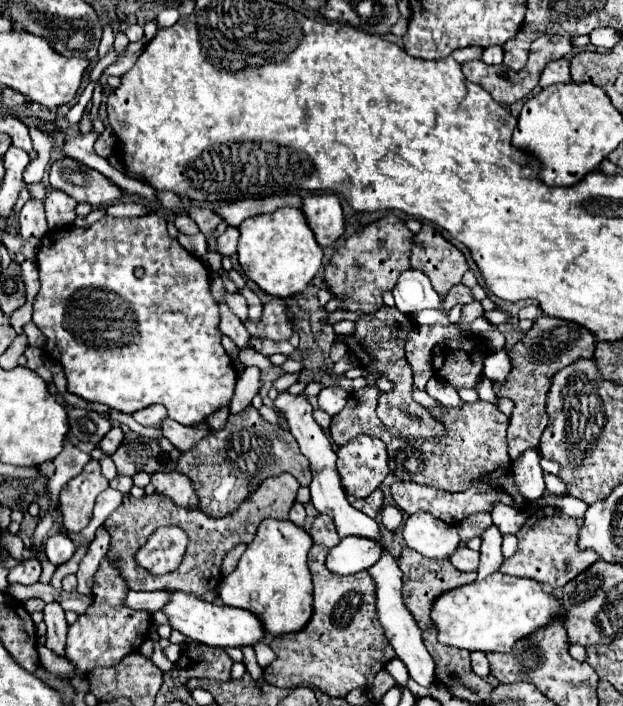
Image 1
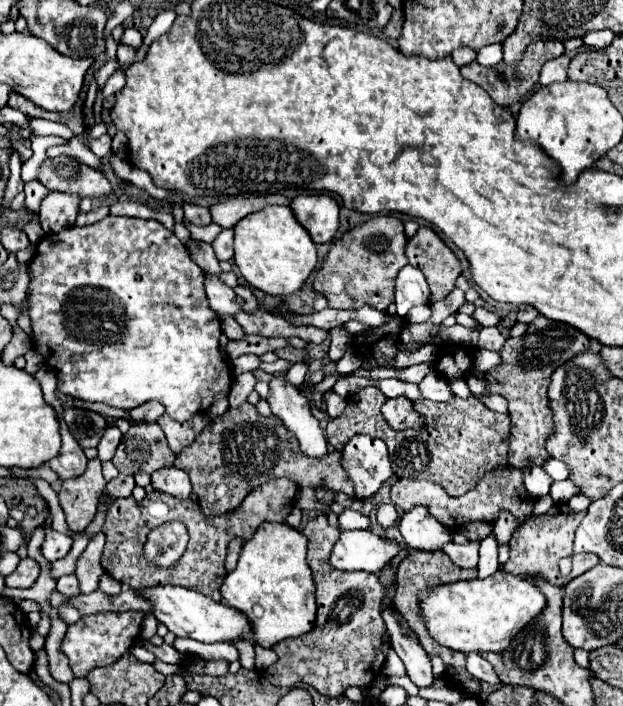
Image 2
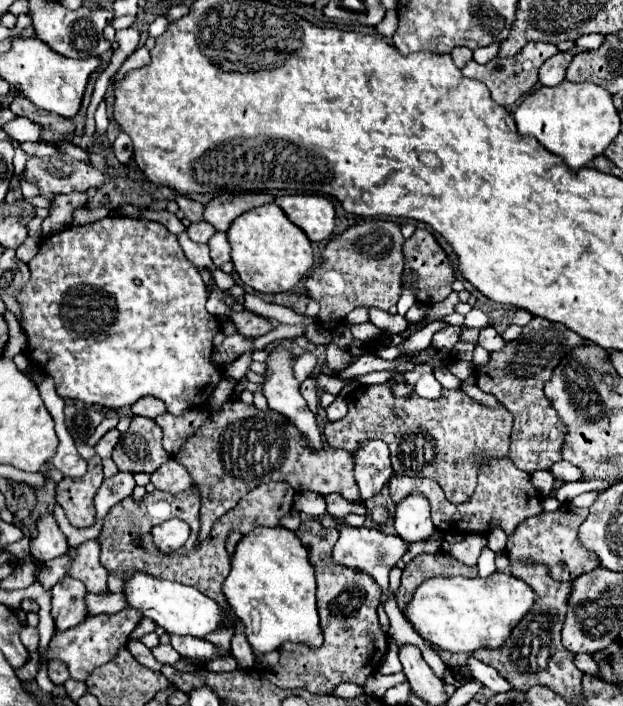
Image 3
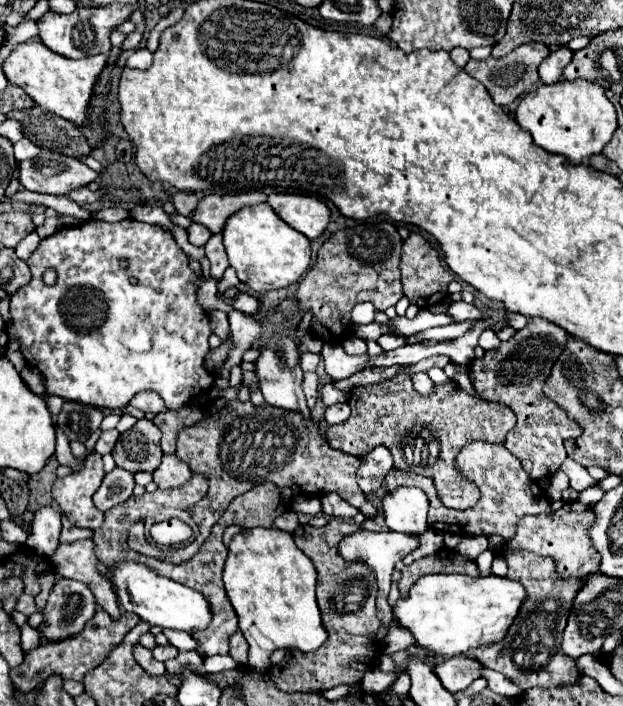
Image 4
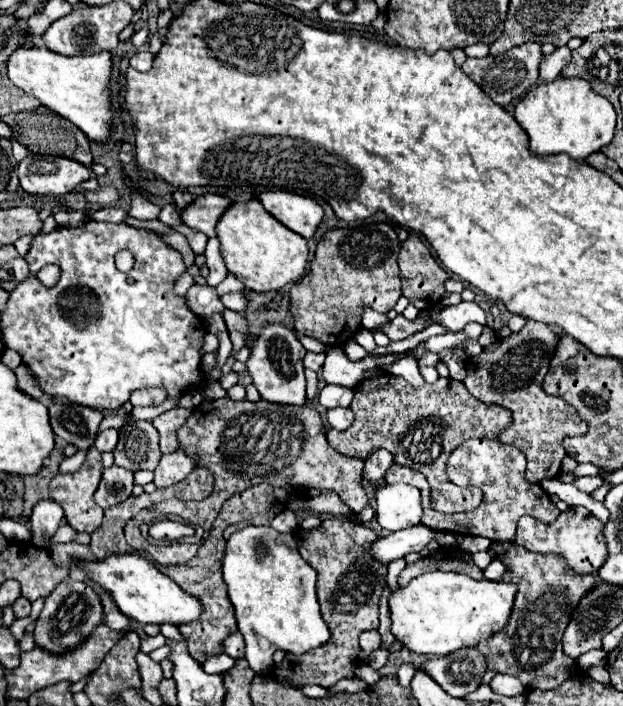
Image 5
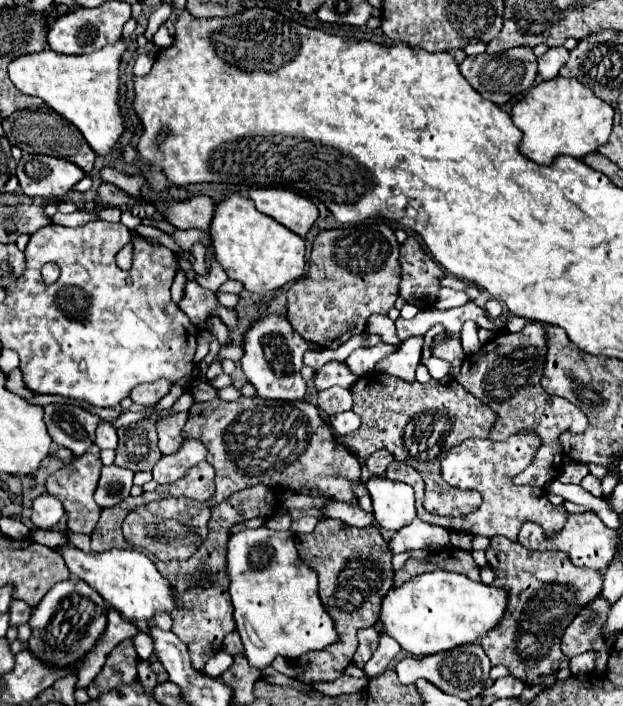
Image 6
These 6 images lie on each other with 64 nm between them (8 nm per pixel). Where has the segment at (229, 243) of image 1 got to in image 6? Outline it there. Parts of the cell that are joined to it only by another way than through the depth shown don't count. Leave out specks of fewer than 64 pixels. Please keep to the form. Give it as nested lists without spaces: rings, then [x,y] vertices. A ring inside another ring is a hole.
[[[210,240],[210,244],[208,244],[208,254],[210,254],[210,274],[208,274],[206,278],[196,278],[196,282],[198,282],[200,286],[216,292],[218,286],[228,280],[228,274],[224,272],[224,268],[222,268],[222,266],[218,264],[218,260],[216,260],[216,252],[214,252],[214,242],[212,242],[212,240]]]

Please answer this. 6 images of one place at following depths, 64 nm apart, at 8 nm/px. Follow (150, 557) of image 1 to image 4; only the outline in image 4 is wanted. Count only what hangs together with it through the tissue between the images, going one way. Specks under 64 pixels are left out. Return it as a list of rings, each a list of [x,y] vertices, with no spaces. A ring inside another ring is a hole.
[[[172,518],[172,520],[164,520],[164,522],[154,524],[150,528],[150,534],[156,544],[170,548],[170,546],[178,546],[180,542],[186,542],[192,536],[192,528],[186,522]]]

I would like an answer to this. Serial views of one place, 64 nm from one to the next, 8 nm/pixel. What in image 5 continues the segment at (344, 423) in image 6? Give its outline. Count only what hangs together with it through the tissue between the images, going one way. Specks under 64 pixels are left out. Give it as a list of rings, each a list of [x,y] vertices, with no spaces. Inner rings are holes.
[[[338,406],[338,408],[330,408],[328,410],[328,424],[332,428],[336,428],[336,430],[348,428],[352,424],[352,420],[354,420],[354,414],[352,414],[350,408],[340,408]]]

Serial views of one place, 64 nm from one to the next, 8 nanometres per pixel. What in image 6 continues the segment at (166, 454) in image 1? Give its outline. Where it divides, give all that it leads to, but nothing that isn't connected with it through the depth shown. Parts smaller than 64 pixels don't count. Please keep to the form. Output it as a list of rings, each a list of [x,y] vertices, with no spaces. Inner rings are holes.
[[[140,420],[140,422],[134,422],[130,426],[122,426],[118,428],[118,448],[116,448],[116,464],[118,466],[124,466],[128,470],[152,470],[156,466],[156,462],[162,458],[160,450],[158,450],[158,436],[156,436],[156,428],[154,428],[154,422],[152,420]]]

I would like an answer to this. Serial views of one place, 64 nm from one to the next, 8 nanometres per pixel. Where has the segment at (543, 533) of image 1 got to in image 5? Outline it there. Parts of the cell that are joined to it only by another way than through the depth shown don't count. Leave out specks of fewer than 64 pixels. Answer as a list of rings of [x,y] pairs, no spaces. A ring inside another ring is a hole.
[[[572,506],[560,512],[560,516],[552,524],[544,524],[542,520],[536,520],[532,516],[522,516],[514,544],[524,546],[530,552],[558,554],[566,560],[572,572],[594,574],[598,572],[600,564],[604,564],[604,540],[600,540],[600,528],[602,522],[590,510],[586,510],[584,506]]]

